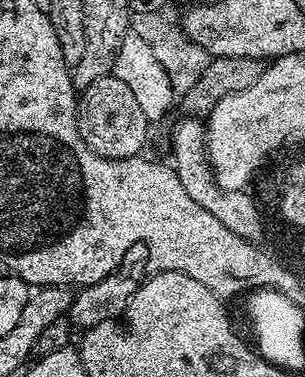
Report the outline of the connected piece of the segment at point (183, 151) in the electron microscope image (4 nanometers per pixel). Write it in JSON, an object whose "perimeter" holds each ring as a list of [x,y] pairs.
{"perimeter":[[[183,117],[172,133],[172,167],[182,182],[182,187],[198,205],[208,213],[213,213],[231,232],[238,233],[244,239],[257,242],[264,235],[260,209],[257,200],[249,193],[230,193],[213,180],[214,173],[207,160],[206,127],[196,117]]]}

